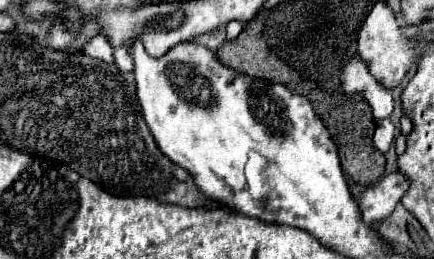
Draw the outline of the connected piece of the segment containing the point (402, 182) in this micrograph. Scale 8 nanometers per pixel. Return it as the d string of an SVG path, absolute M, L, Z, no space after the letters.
M400 170L386 174L380 182L366 188L358 196L358 204L362 208L362 218L370 224L382 222L384 218L388 218L392 214L394 206L402 200L402 196L406 194L408 188L410 188L410 180Z

